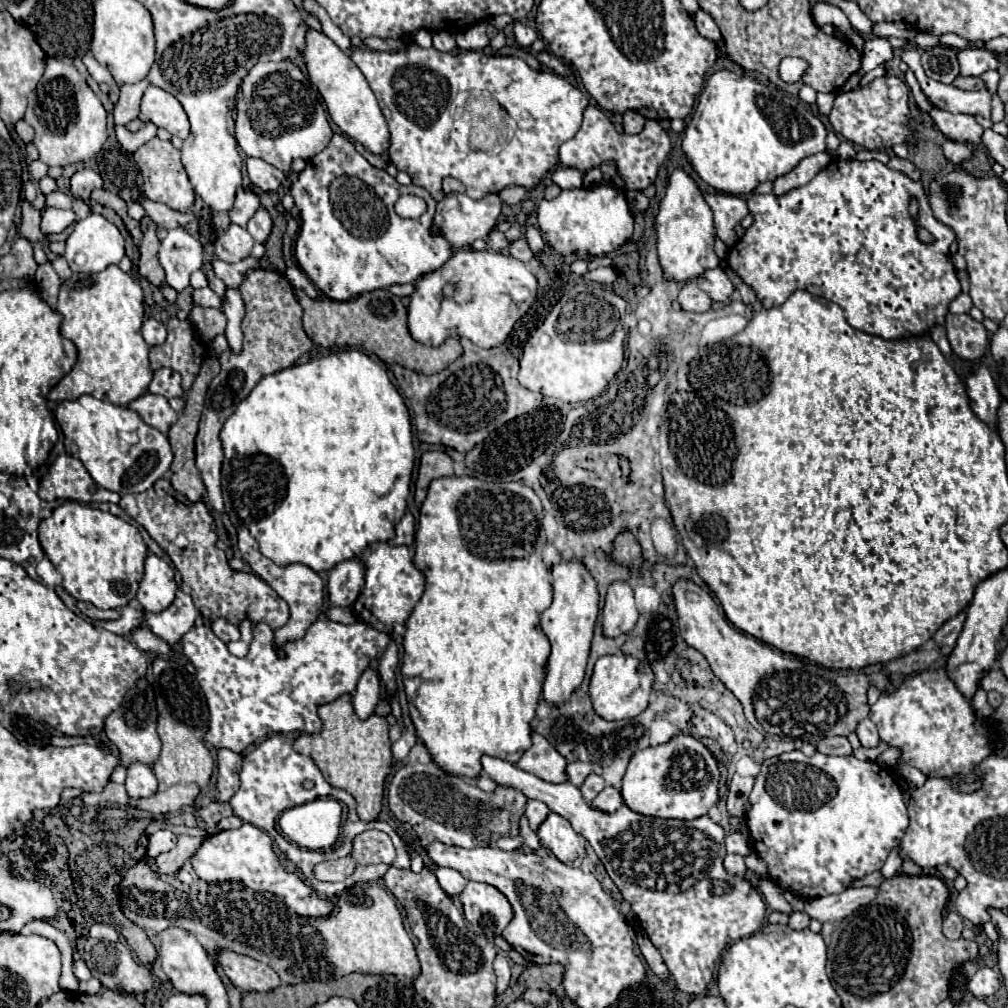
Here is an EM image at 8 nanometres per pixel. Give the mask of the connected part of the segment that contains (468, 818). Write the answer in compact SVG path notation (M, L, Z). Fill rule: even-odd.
M417 743L401 769L395 771L387 801L391 813L405 823L411 823L419 835L421 845L431 841L441 841L445 845L457 845L465 849L489 847L503 835L517 833L517 821L525 811L527 797L513 787L497 787L497 791L487 793L465 777L449 775L441 771L423 743Z

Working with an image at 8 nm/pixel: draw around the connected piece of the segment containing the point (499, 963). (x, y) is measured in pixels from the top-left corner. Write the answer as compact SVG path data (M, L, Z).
M499 953L495 957L495 975L497 975L497 993L505 993L509 989L509 979L511 979L511 969L509 969L509 963L505 959L503 953Z

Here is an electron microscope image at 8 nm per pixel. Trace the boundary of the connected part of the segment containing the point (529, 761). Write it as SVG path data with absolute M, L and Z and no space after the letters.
M533 733L533 745L517 761L517 767L549 783L567 781L565 757L561 757L561 753L557 753L557 749L553 749L553 745L549 745L549 741L537 733Z

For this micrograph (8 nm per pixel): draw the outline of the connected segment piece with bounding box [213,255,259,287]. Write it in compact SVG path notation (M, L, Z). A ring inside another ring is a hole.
M253 255L237 261L237 263L227 263L227 261L221 261L221 259L213 261L215 275L219 279L223 279L223 283L227 287L239 287L243 277L245 277L245 273L249 273L249 271L253 271L257 267L259 267L259 259L253 257Z

